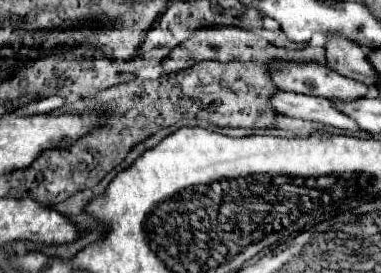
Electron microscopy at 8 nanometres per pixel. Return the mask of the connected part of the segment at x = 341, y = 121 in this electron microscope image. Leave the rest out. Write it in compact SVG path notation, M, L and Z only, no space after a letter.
M275 91L269 99L269 105L287 117L297 117L297 119L309 119L317 121L329 127L339 127L347 131L357 131L357 123L337 111L327 99L323 97L311 97L311 95L295 95L287 91Z

